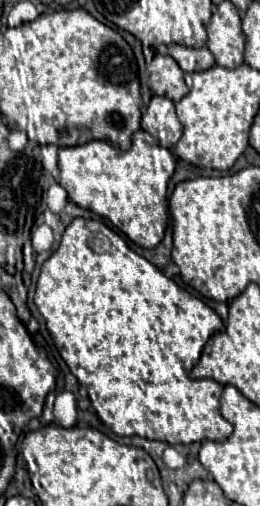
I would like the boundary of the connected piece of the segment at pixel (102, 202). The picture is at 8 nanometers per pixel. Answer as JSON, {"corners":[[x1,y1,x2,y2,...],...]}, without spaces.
{"corners":[[146,131,132,135,132,147,120,151,106,141,90,141,76,147,62,147,58,153,60,185,66,189,70,201,90,209,108,219,132,243,152,249,156,247,168,225,168,181,174,173,176,161,172,153,158,145]]}

